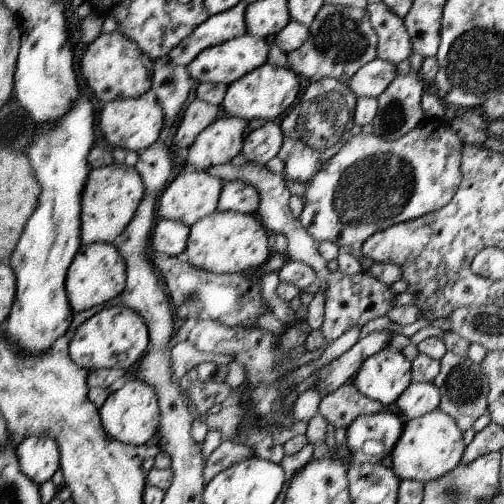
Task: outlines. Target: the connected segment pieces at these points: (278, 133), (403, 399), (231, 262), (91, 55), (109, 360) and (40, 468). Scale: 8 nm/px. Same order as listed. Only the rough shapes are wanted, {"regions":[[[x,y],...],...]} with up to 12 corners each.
{"regions":[[[268,121],[250,131],[242,154],[268,164],[284,144],[280,125]],[[411,382],[393,408],[405,419],[438,409],[433,382]],[[216,210],[190,227],[194,268],[244,274],[273,251],[257,215]],[[118,31],[101,33],[82,60],[106,102],[151,88],[153,59]],[[114,301],[69,340],[86,370],[138,362],[150,345],[136,310]],[[47,436],[18,441],[21,471],[37,485],[60,468]]]}

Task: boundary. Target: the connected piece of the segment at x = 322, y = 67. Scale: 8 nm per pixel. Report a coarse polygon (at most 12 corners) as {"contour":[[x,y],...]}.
{"contour":[[324,3],[288,67],[344,82],[377,58],[361,8]]}

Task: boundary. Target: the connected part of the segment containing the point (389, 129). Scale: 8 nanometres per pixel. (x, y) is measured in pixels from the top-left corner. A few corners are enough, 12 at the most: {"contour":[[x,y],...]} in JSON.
{"contour":[[399,74],[377,96],[373,133],[400,140],[425,118],[427,84]]}

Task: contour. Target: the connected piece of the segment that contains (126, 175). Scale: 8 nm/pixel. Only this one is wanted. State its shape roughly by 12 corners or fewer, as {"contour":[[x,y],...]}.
{"contour":[[135,166],[92,168],[83,245],[116,244],[144,198]]}

